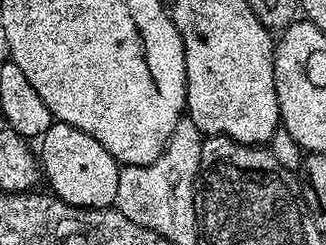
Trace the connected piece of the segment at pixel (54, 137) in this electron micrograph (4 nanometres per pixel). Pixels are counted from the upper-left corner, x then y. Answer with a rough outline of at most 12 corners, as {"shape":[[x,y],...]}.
{"shape":[[53,121],[38,162],[66,204],[115,203],[122,166],[94,136]]}

